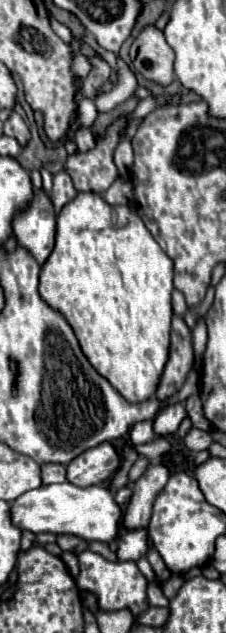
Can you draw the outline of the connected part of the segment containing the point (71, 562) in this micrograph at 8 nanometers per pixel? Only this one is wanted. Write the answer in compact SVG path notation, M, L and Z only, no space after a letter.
M62 552L62 562L66 564L66 568L68 568L68 572L74 576L74 578L78 578L78 574L80 574L80 566L78 566L78 558L76 558L76 554L72 554L72 552Z

